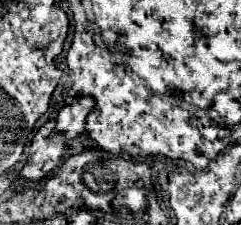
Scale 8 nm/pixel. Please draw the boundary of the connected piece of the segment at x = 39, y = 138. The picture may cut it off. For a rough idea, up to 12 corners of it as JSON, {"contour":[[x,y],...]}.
{"contour":[[48,120],[30,144],[20,170],[24,180],[40,182],[66,150],[62,134]]}

